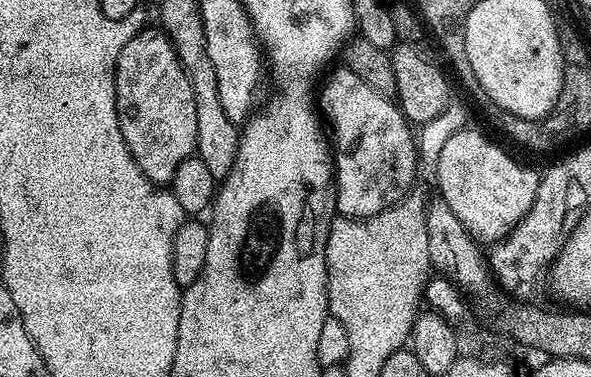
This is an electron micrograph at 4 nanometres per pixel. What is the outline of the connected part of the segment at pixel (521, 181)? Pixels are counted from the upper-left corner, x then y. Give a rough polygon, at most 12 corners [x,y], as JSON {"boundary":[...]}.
{"boundary":[[478,131],[434,164],[439,197],[494,244],[534,204],[540,174]]}

